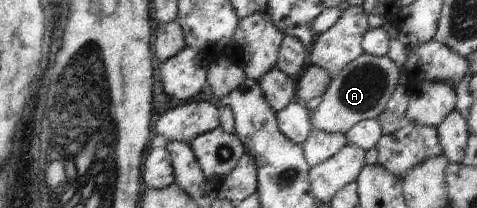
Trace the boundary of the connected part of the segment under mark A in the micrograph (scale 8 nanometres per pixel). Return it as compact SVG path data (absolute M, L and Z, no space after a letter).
M362 53L362 56L338 72L322 94L319 106L310 112L311 128L332 134L346 134L358 122L376 119L384 112L387 102L398 88L399 76L400 67L387 56Z

